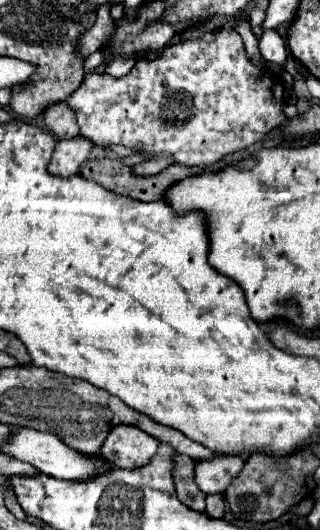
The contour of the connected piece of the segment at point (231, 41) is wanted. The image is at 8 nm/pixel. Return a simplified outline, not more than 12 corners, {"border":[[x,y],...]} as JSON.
{"border":[[233,30],[69,96],[81,136],[215,164],[285,120]]}

